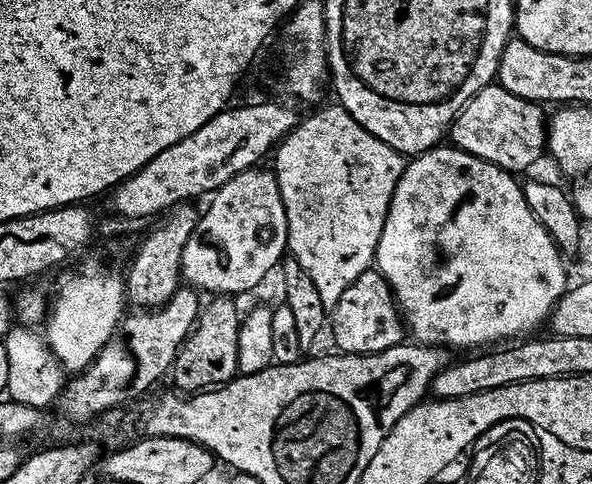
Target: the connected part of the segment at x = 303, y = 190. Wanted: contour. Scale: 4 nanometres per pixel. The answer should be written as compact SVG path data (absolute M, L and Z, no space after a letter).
M337 104L325 106L319 107L320 110L308 118L303 117L297 127L284 138L282 143L277 145L273 155L273 158L275 158L272 169L277 180L277 187L280 188L281 200L284 201L285 218L288 220L289 236L287 238L287 247L289 253L308 272L313 284L316 286L316 290L320 293L320 300L323 301L326 310L330 312L333 311L335 304L339 302L340 296L344 294L344 289L348 288L352 280L356 280L357 276L371 269L380 234L383 232L387 210L390 207L391 197L395 192L395 186L399 182L400 176L405 170L406 160L398 150L385 144L378 137L372 136L343 106Z

